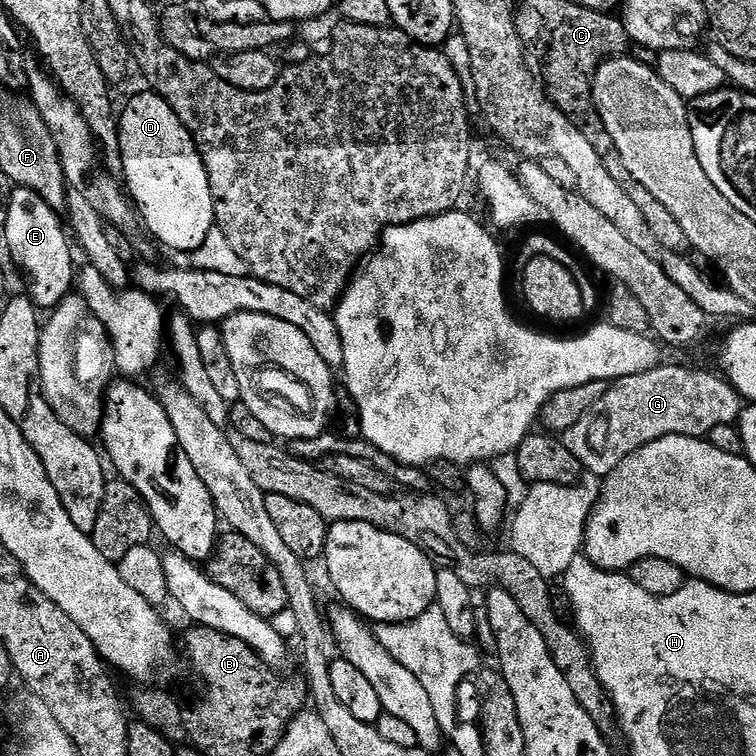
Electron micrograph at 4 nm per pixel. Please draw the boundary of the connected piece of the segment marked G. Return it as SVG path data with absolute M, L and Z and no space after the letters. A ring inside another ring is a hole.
M664 362L645 372L617 380L602 398L598 398L598 402L594 402L594 406L590 406L590 410L586 410L586 414L582 414L582 418L578 418L578 422L574 422L574 426L570 426L568 432L563 433L564 445L570 454L574 454L574 458L578 458L585 473L603 478L611 474L627 456L633 456L650 442L667 436L704 438L710 430L714 430L714 426L736 424L740 418L742 397L723 375L713 372L703 372L700 368L679 368L676 364Z

